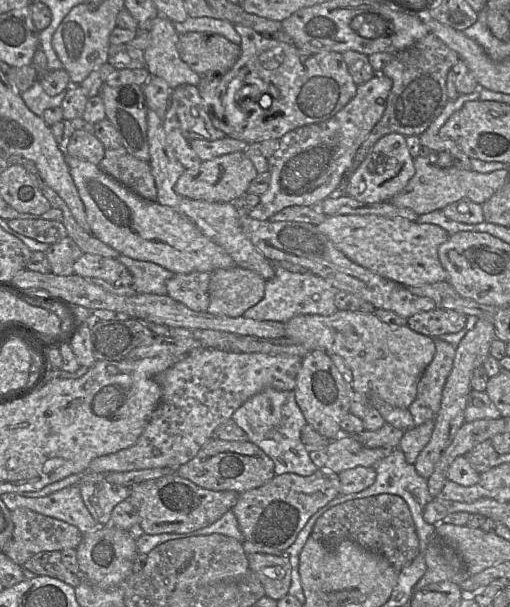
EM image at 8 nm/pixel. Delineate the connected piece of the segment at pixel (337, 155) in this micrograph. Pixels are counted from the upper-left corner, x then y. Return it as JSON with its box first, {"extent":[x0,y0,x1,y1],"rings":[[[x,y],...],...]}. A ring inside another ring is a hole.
{"extent":[244,74,392,221],"rings":[[[375,74],[369,81],[357,85],[354,98],[330,119],[283,135],[269,159],[269,188],[260,196],[258,205],[244,213],[253,219],[266,221],[286,207],[317,206],[341,191],[346,176],[355,166],[357,150],[385,111],[392,84],[390,78]]]}

